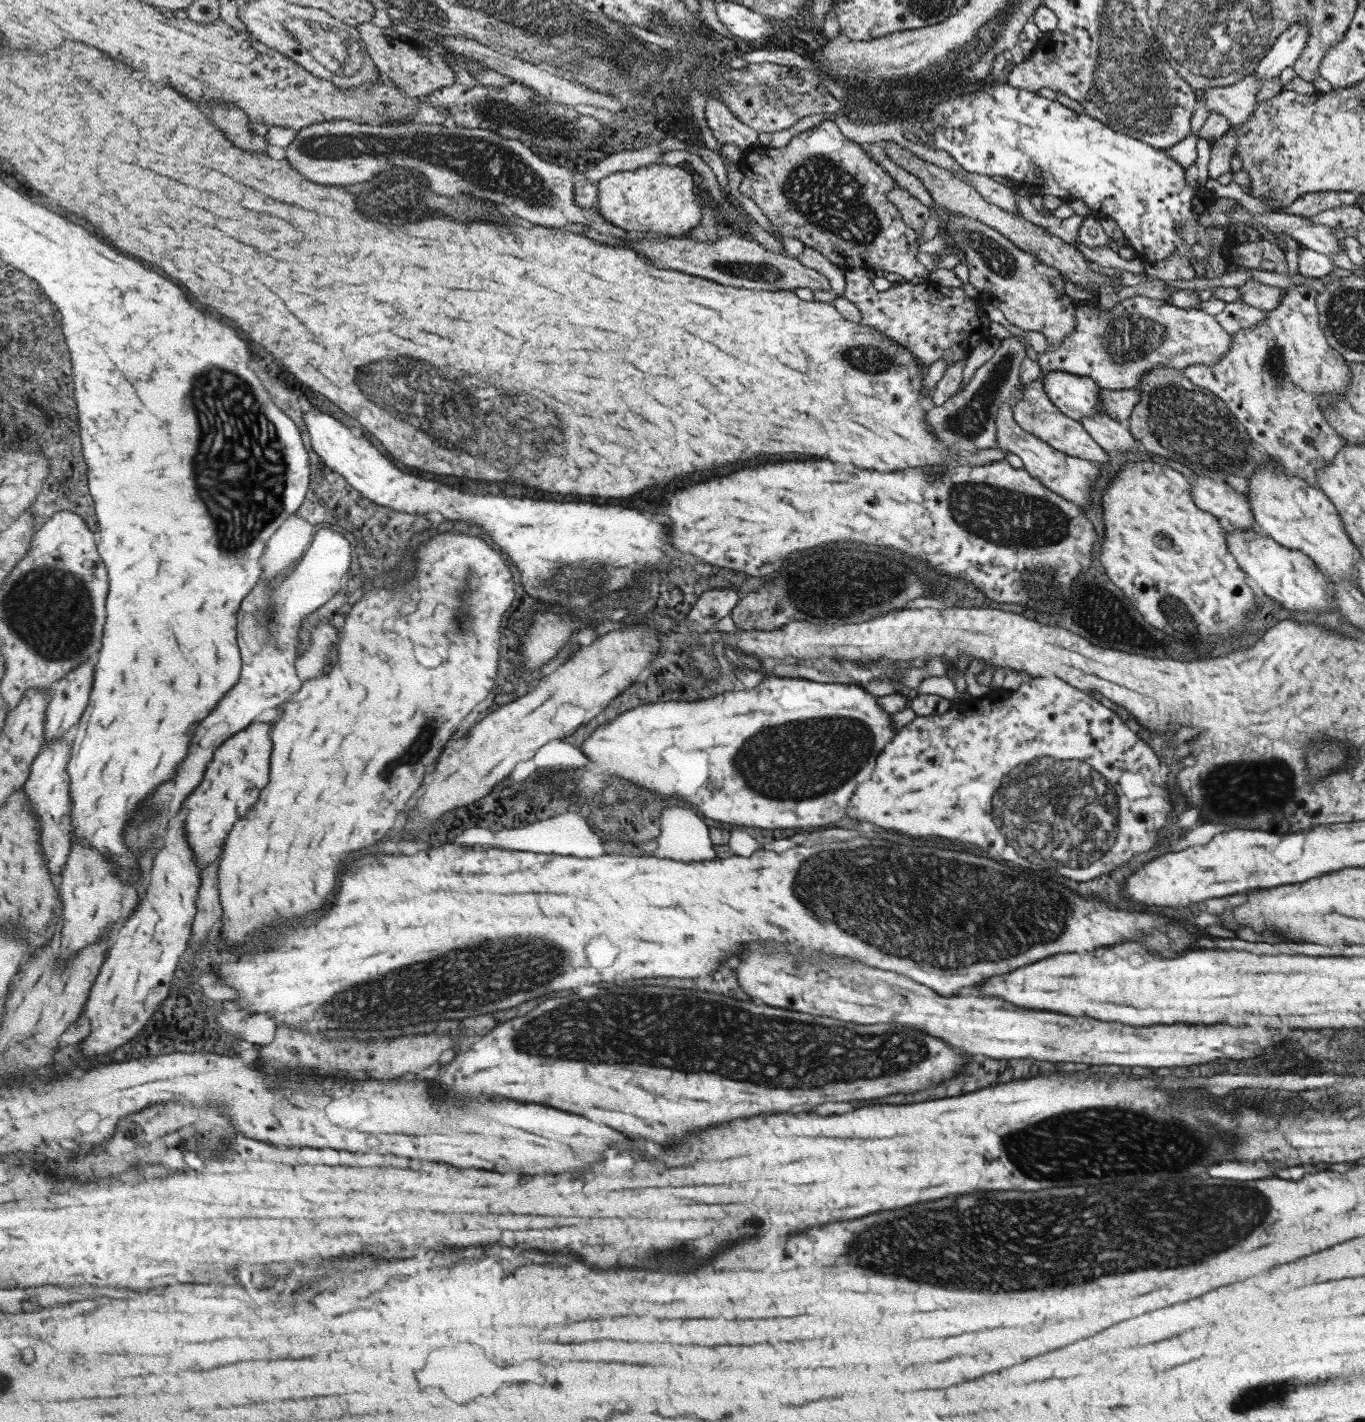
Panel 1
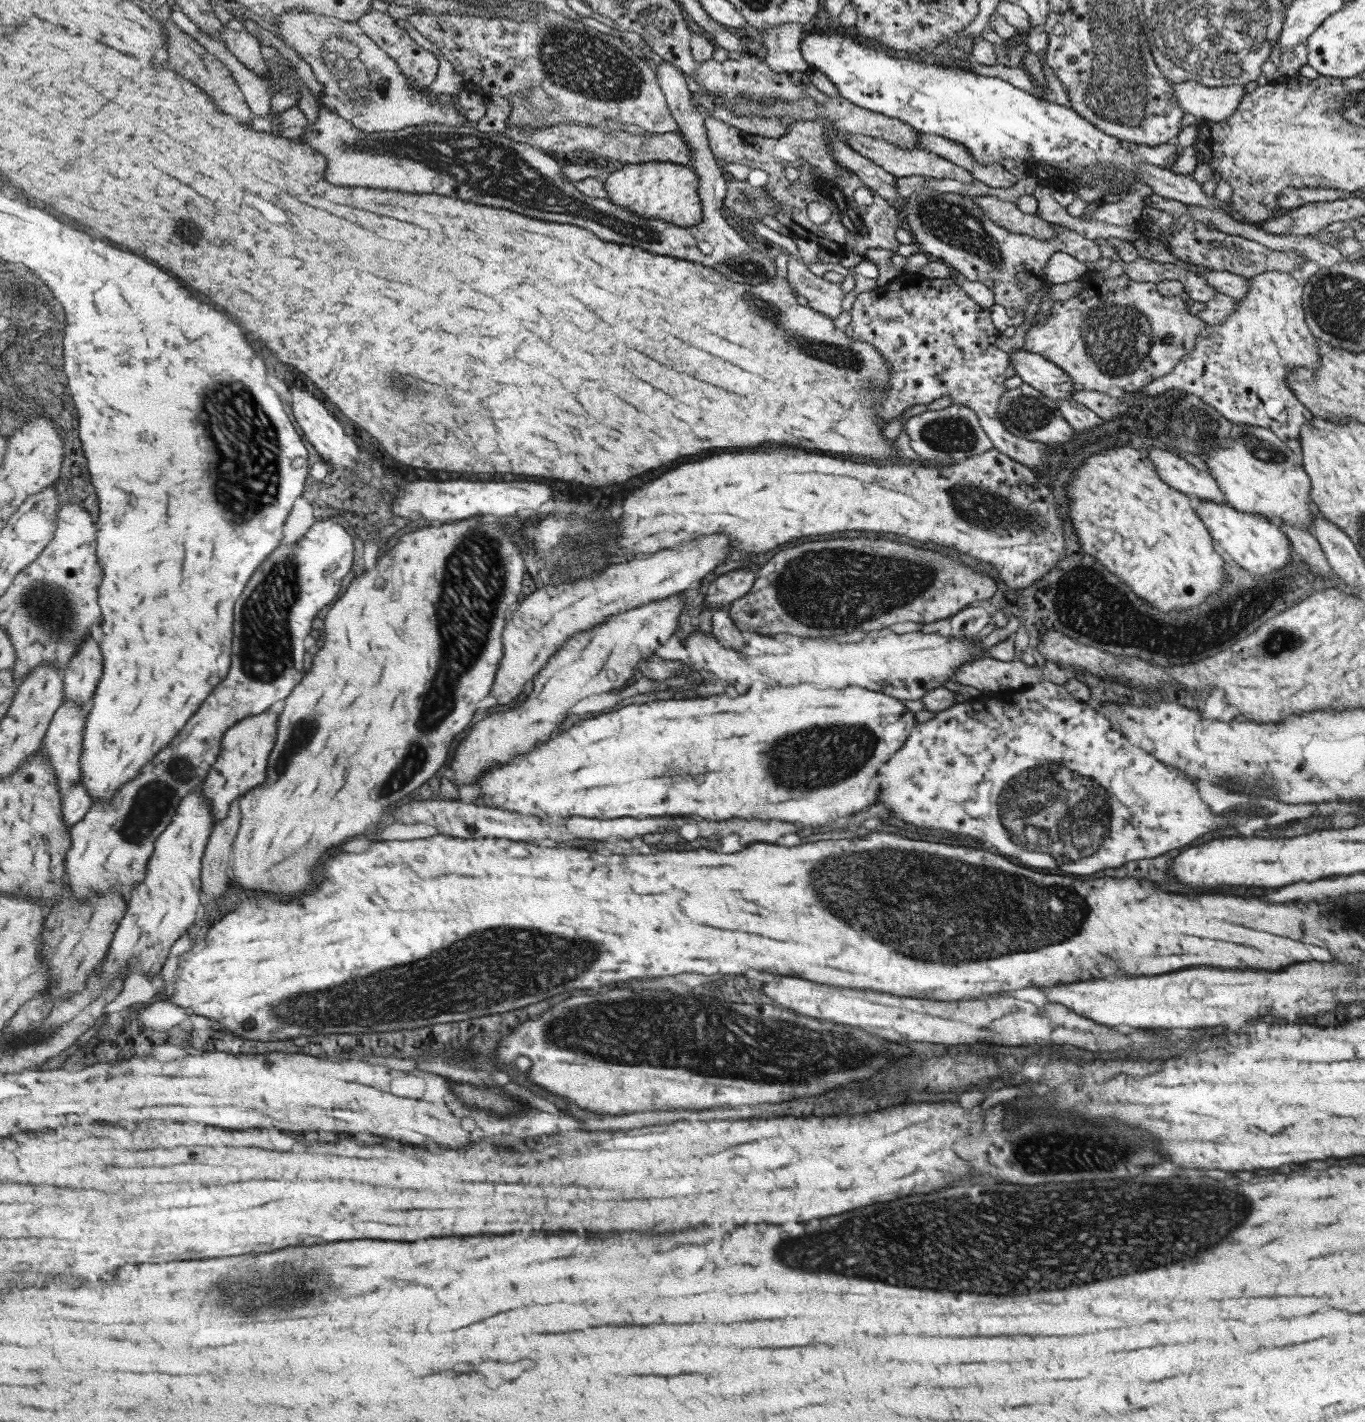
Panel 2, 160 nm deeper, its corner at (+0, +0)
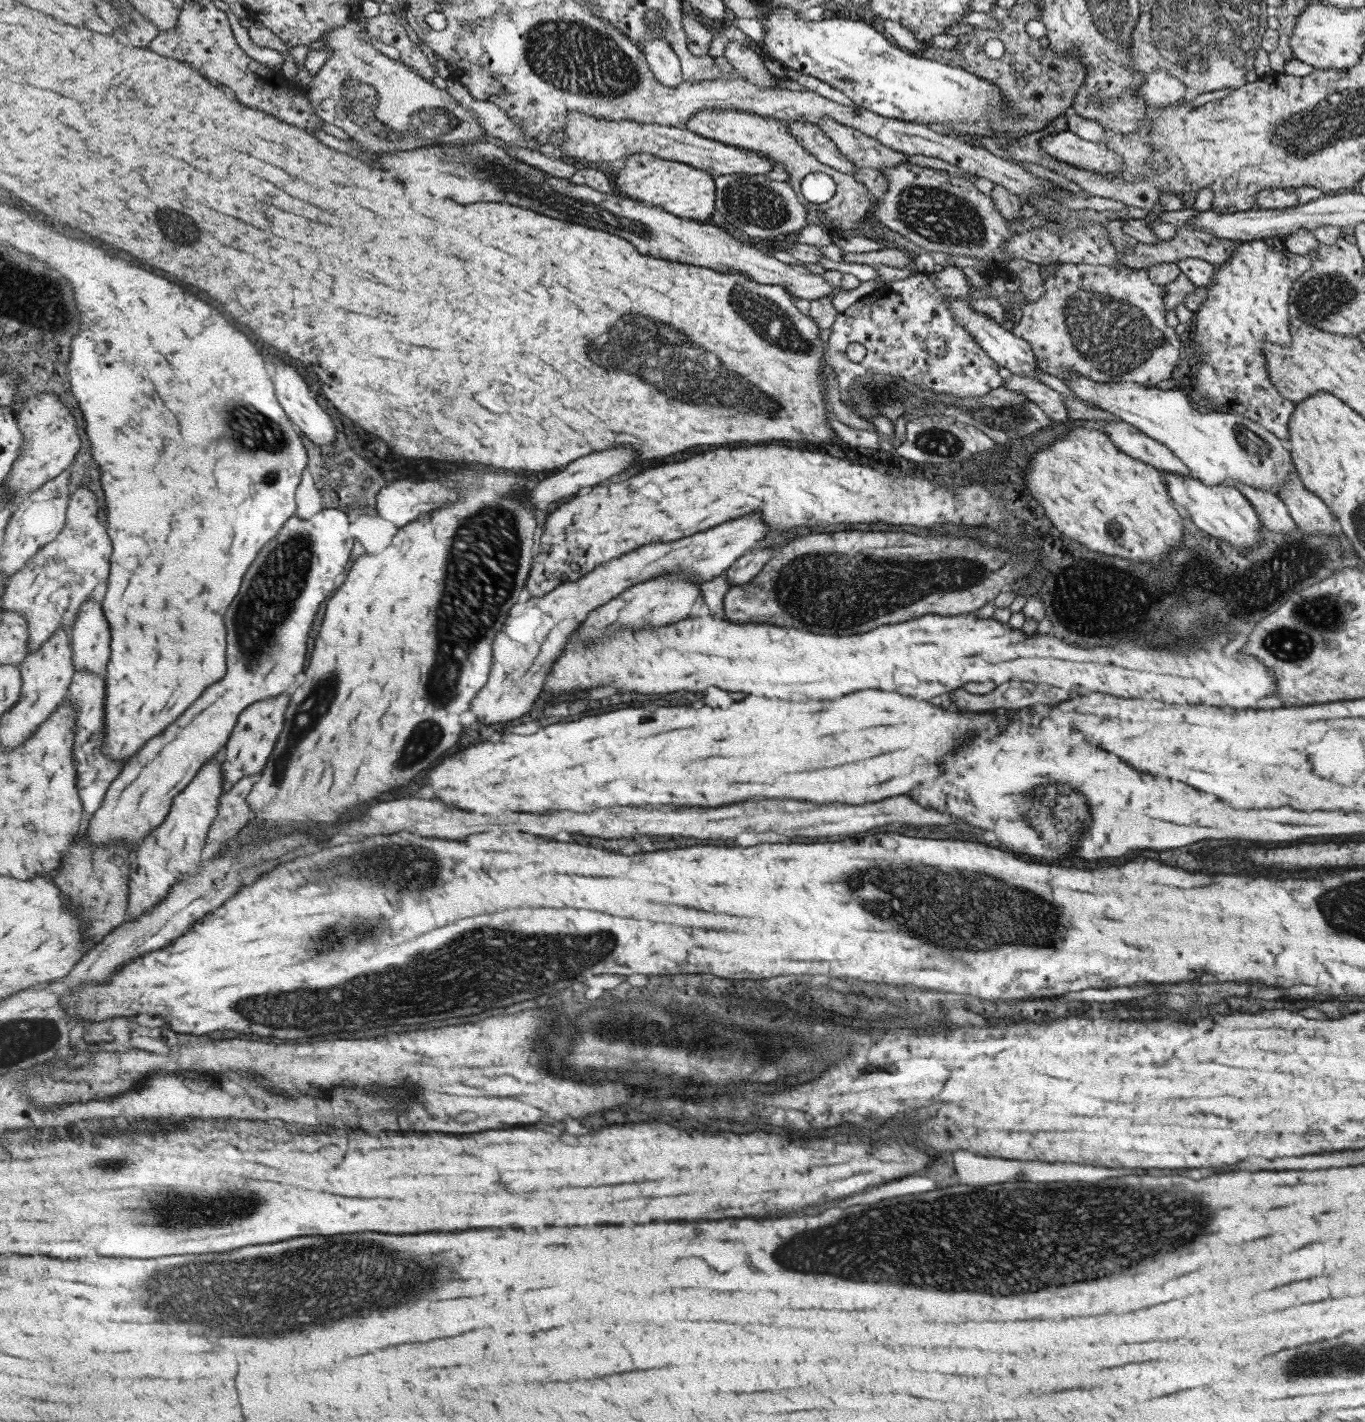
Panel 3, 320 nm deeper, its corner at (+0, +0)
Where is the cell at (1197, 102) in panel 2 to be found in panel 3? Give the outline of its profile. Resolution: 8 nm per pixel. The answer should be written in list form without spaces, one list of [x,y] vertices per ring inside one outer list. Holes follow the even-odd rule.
[[[1153,69],[1142,73],[1142,83],[1136,90],[1136,96],[1142,96],[1150,107],[1163,105],[1177,106],[1183,101],[1186,86],[1170,73],[1161,69]]]

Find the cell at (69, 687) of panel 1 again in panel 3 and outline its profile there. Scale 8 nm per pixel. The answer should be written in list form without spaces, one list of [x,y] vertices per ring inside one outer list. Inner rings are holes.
[[[89,599],[77,615],[71,641],[77,671],[91,671],[105,677],[111,658],[111,628],[102,604]]]

